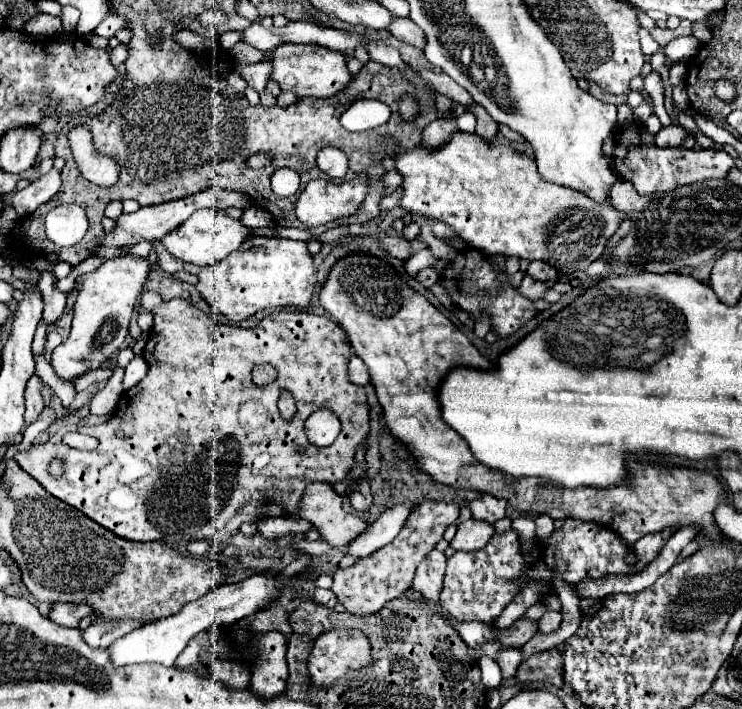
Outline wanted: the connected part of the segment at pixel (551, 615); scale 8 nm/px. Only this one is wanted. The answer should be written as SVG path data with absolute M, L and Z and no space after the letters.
M545 612L543 614L543 618L539 620L539 624L537 624L537 632L539 634L549 634L549 632L555 632L557 628L559 628L559 624L561 624L561 612Z

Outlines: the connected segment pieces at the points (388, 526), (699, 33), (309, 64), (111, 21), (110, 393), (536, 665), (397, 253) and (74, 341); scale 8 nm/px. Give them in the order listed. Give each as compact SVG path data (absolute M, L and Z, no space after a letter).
M397 504L389 510L385 510L369 526L369 530L365 530L359 538L353 538L345 546L345 554L353 556L353 558L365 558L365 556L377 552L379 548L389 544L399 534L399 530L403 528L403 522L411 514L411 510L413 510L413 504Z
M703 22L693 23L693 35L699 40L701 45L707 44L712 38L712 32Z
M279 44L269 52L273 56L271 80L279 84L281 92L291 92L297 98L329 98L343 90L351 80L347 70L347 58L339 52L333 52L317 44Z
M111 14L111 16L107 16L107 18L99 24L99 28L95 28L95 34L105 36L105 38L111 38L111 36L115 36L115 32L119 32L119 30L123 30L123 28L127 28L127 26L129 26L129 22L127 22L125 16L121 16L121 14Z
M119 368L117 372L113 372L107 386L95 394L95 398L91 402L91 414L99 414L99 416L113 414L115 406L121 399L121 394L124 392L122 387L124 371L124 368Z
M553 650L535 652L521 662L515 678L519 682L549 682L561 688L563 686L561 656L553 656Z
M385 236L385 238L381 238L381 248L385 248L385 252L393 258L399 258L399 260L411 258L411 242L405 238Z
M115 258L83 276L83 290L73 308L71 332L51 354L51 366L61 380L75 382L79 376L107 366L109 358L115 356L127 336L131 312L147 280L147 272L149 264L143 258Z

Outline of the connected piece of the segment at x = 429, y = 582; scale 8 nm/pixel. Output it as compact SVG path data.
M431 550L427 558L417 566L413 588L425 596L429 602L439 602L439 594L443 590L443 578L445 578L445 554Z

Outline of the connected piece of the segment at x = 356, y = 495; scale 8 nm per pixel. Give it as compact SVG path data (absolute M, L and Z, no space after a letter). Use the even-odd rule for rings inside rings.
M363 482L363 486L349 496L349 500L351 500L351 506L353 506L355 510L359 510L359 512L369 512L369 510L371 510L371 504L373 504L373 496L371 496L371 492L369 492L369 484Z

